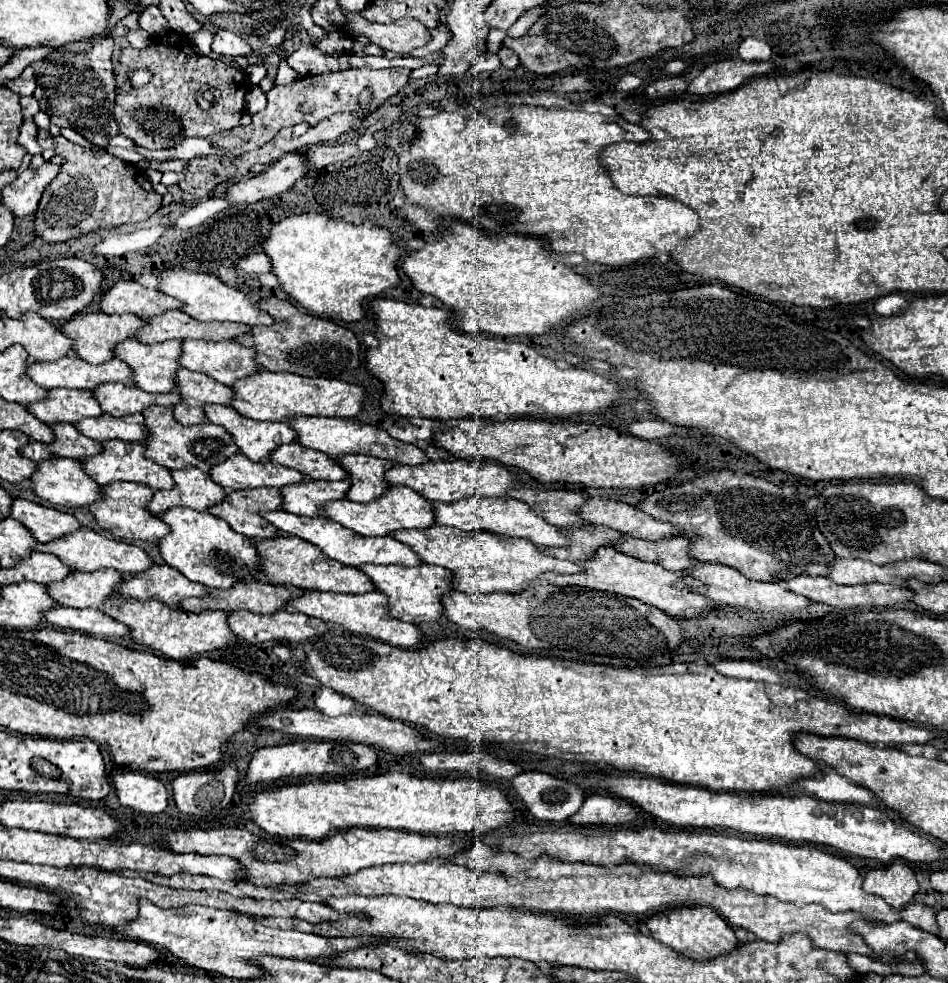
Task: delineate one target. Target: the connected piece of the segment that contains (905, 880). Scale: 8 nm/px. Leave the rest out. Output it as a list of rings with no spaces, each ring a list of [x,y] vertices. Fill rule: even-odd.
[[[896,860],[882,870],[870,870],[862,888],[868,894],[882,896],[892,908],[904,908],[918,892],[918,882],[910,866],[904,860]]]

